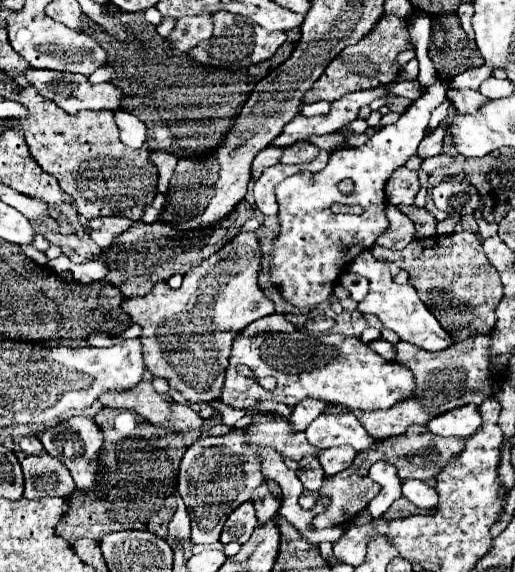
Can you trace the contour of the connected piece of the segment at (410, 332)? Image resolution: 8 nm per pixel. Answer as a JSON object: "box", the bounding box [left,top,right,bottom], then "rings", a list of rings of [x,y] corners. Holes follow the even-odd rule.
{"box":[350,251,452,351],"rings":[[[370,251],[360,253],[352,261],[350,269],[354,273],[364,275],[370,281],[368,295],[358,303],[358,311],[360,313],[372,313],[372,315],[376,315],[386,329],[394,331],[400,337],[400,341],[414,343],[416,347],[426,347],[428,351],[440,351],[440,349],[444,349],[444,347],[448,347],[452,343],[452,337],[440,327],[440,323],[436,321],[436,317],[420,301],[416,289],[412,285],[396,285],[392,281],[390,273],[388,273],[388,267],[382,261],[376,261]],[[428,345],[432,345],[432,347],[428,347]]]}

